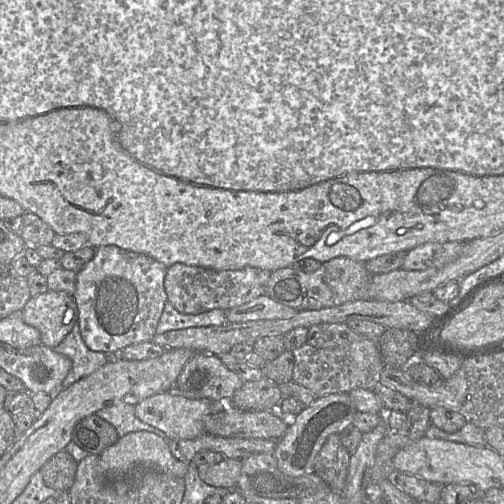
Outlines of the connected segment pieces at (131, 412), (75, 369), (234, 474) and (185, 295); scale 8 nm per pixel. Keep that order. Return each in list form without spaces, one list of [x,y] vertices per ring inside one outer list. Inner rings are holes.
[[[116,403],[98,410],[95,414],[113,425],[119,438],[130,432],[147,431],[171,441],[160,429],[142,422],[135,415],[135,405]]]
[[[78,322],[64,340],[53,349],[70,358],[72,362],[71,369],[62,381],[60,389],[69,387],[108,362],[108,355],[88,348],[81,336]]]
[[[224,458],[217,464],[197,466],[199,477],[208,485],[235,488],[242,468],[242,459]]]
[[[176,263],[167,268],[164,287],[168,301],[183,314],[201,314],[213,309],[228,311],[266,295],[270,271],[255,267],[239,270],[214,270]]]

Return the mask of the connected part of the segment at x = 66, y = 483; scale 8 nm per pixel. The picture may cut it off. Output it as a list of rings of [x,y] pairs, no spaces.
[[[62,450],[50,458],[40,469],[44,483],[58,491],[69,491],[73,485],[78,462]]]

